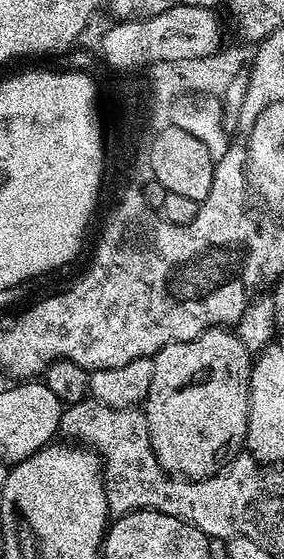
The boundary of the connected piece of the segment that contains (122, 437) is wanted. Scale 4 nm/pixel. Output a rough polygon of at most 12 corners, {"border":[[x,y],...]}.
{"border":[[94,399],[59,433],[103,462],[115,515],[161,511],[227,539],[259,493],[255,458],[168,473],[146,415]]}

